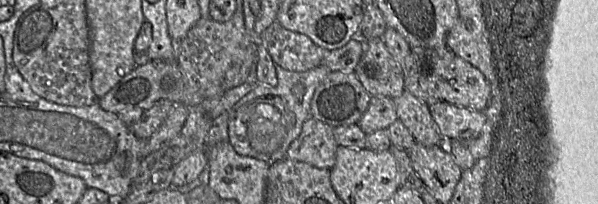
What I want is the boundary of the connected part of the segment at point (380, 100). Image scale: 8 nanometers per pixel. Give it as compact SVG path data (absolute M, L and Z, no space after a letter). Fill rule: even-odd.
M374 96L358 125L367 135L380 129L387 129L396 120L397 111L394 100L385 96Z

